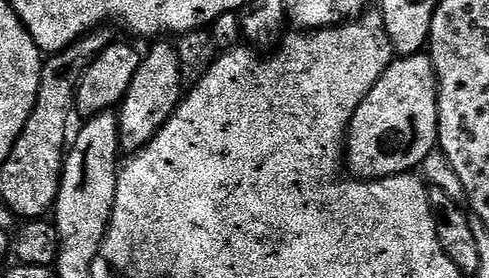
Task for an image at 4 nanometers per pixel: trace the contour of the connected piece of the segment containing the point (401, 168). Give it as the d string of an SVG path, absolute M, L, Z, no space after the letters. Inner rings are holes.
M426 55L391 62L350 121L344 165L354 179L385 179L409 174L438 144L438 92Z

